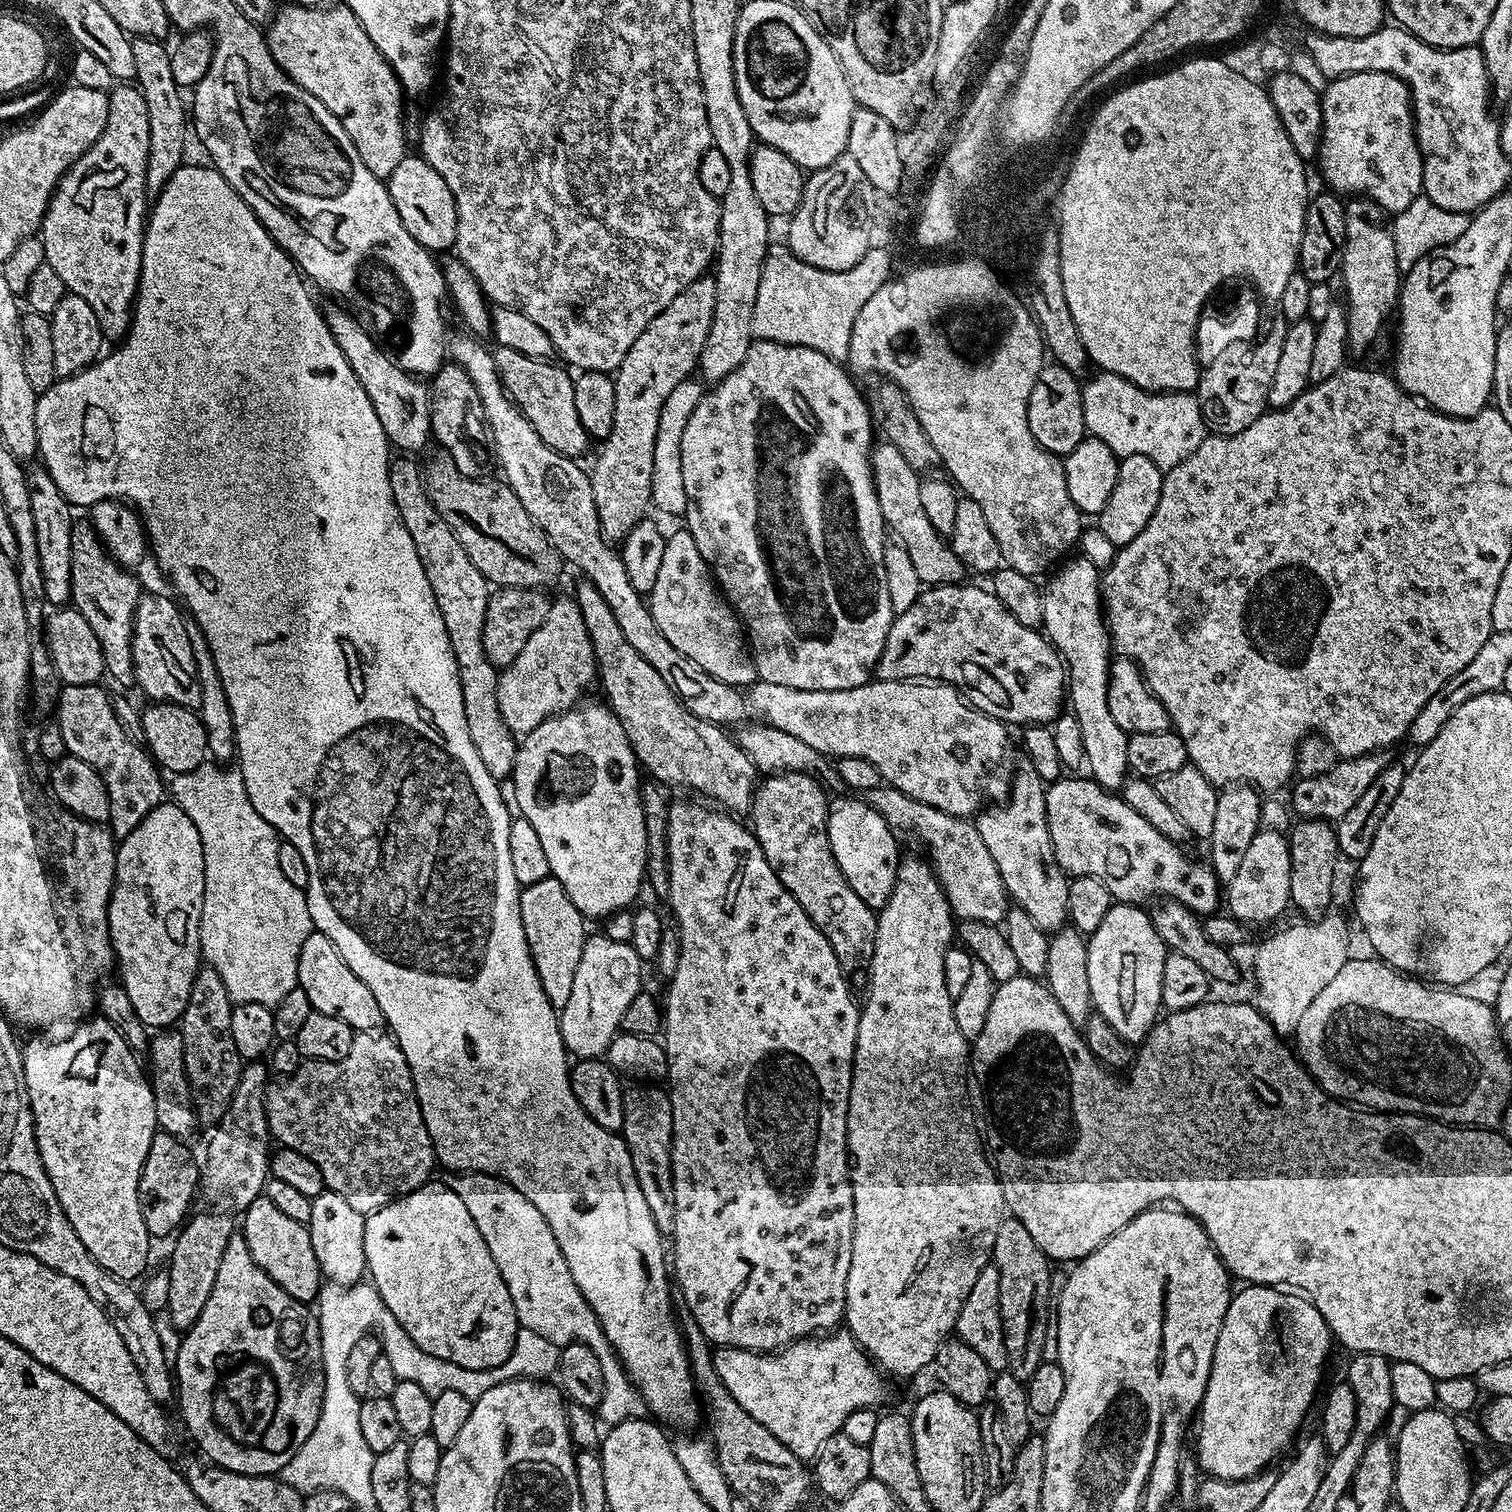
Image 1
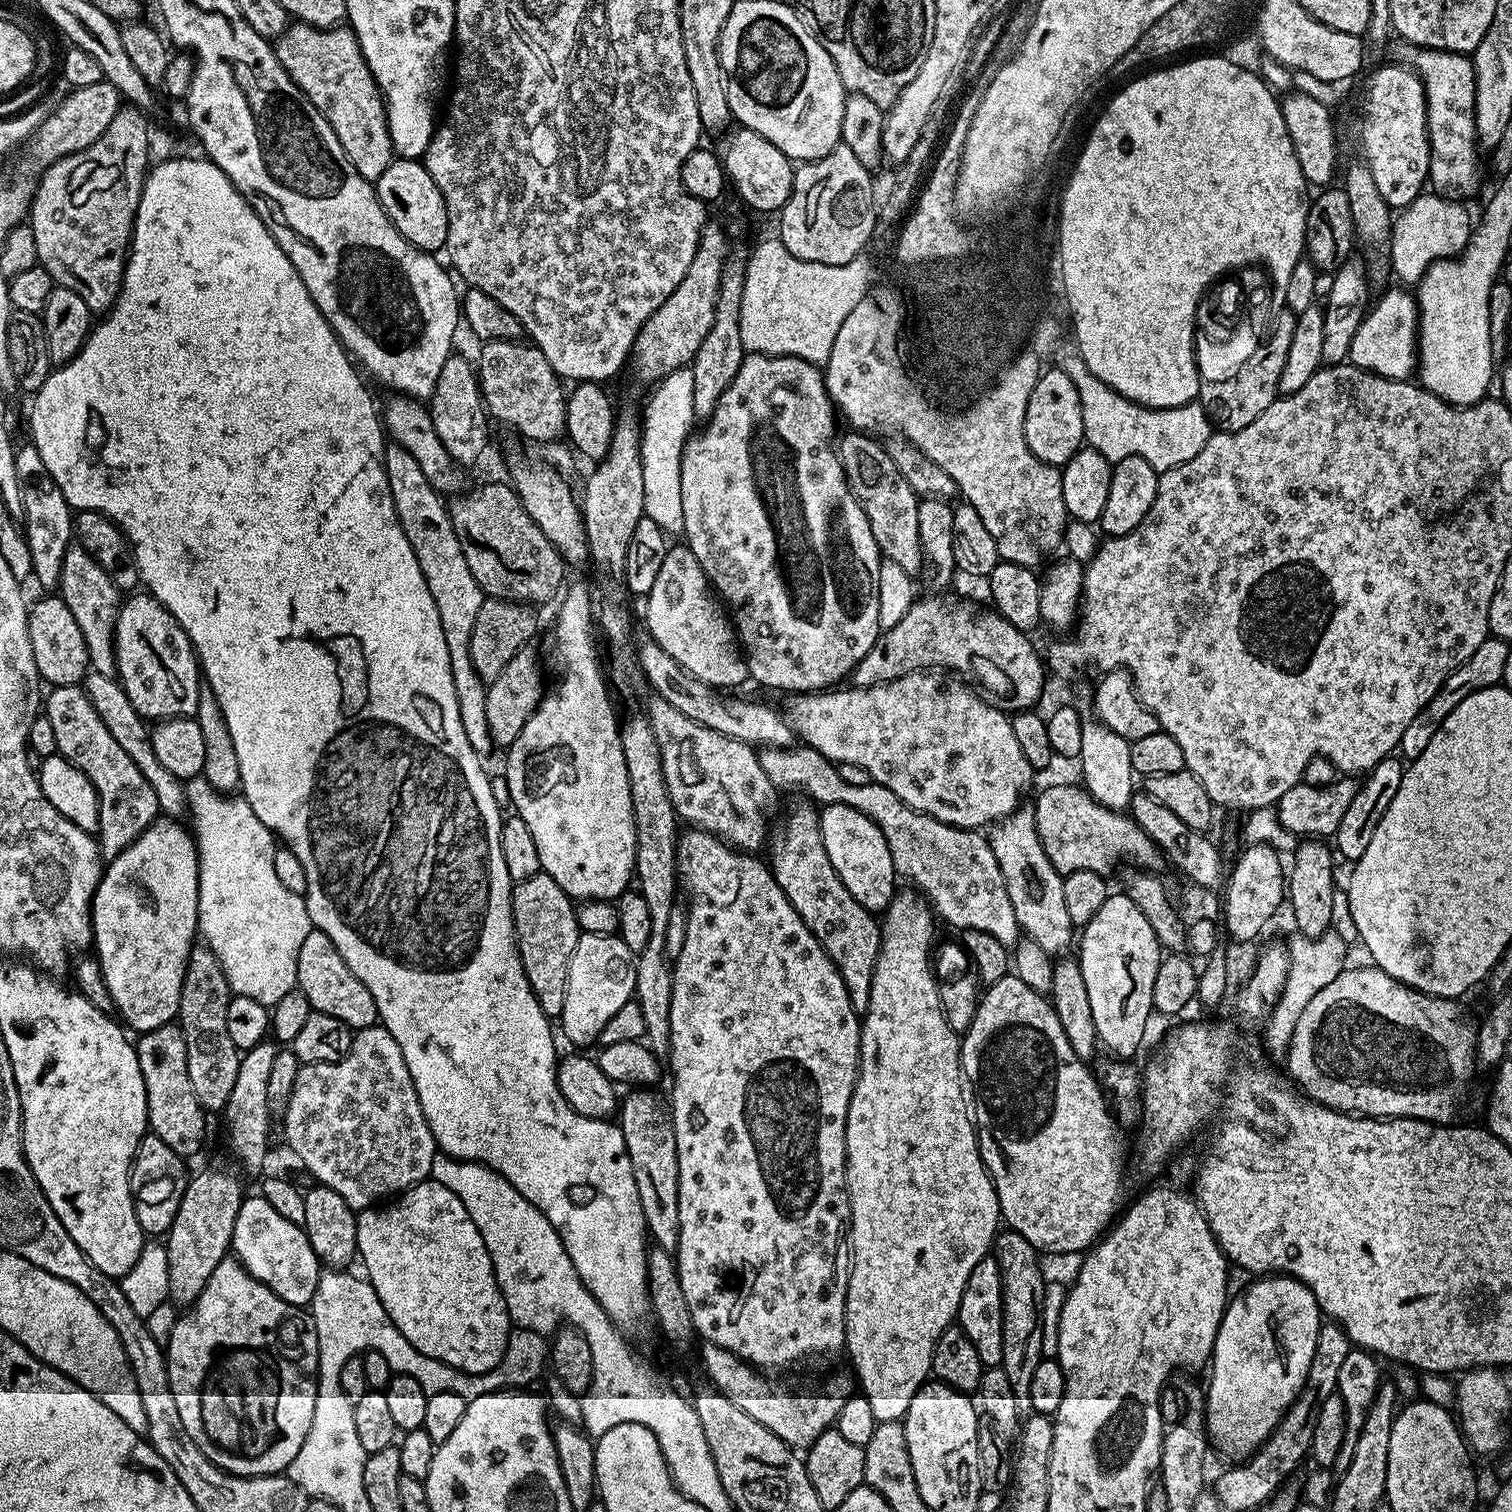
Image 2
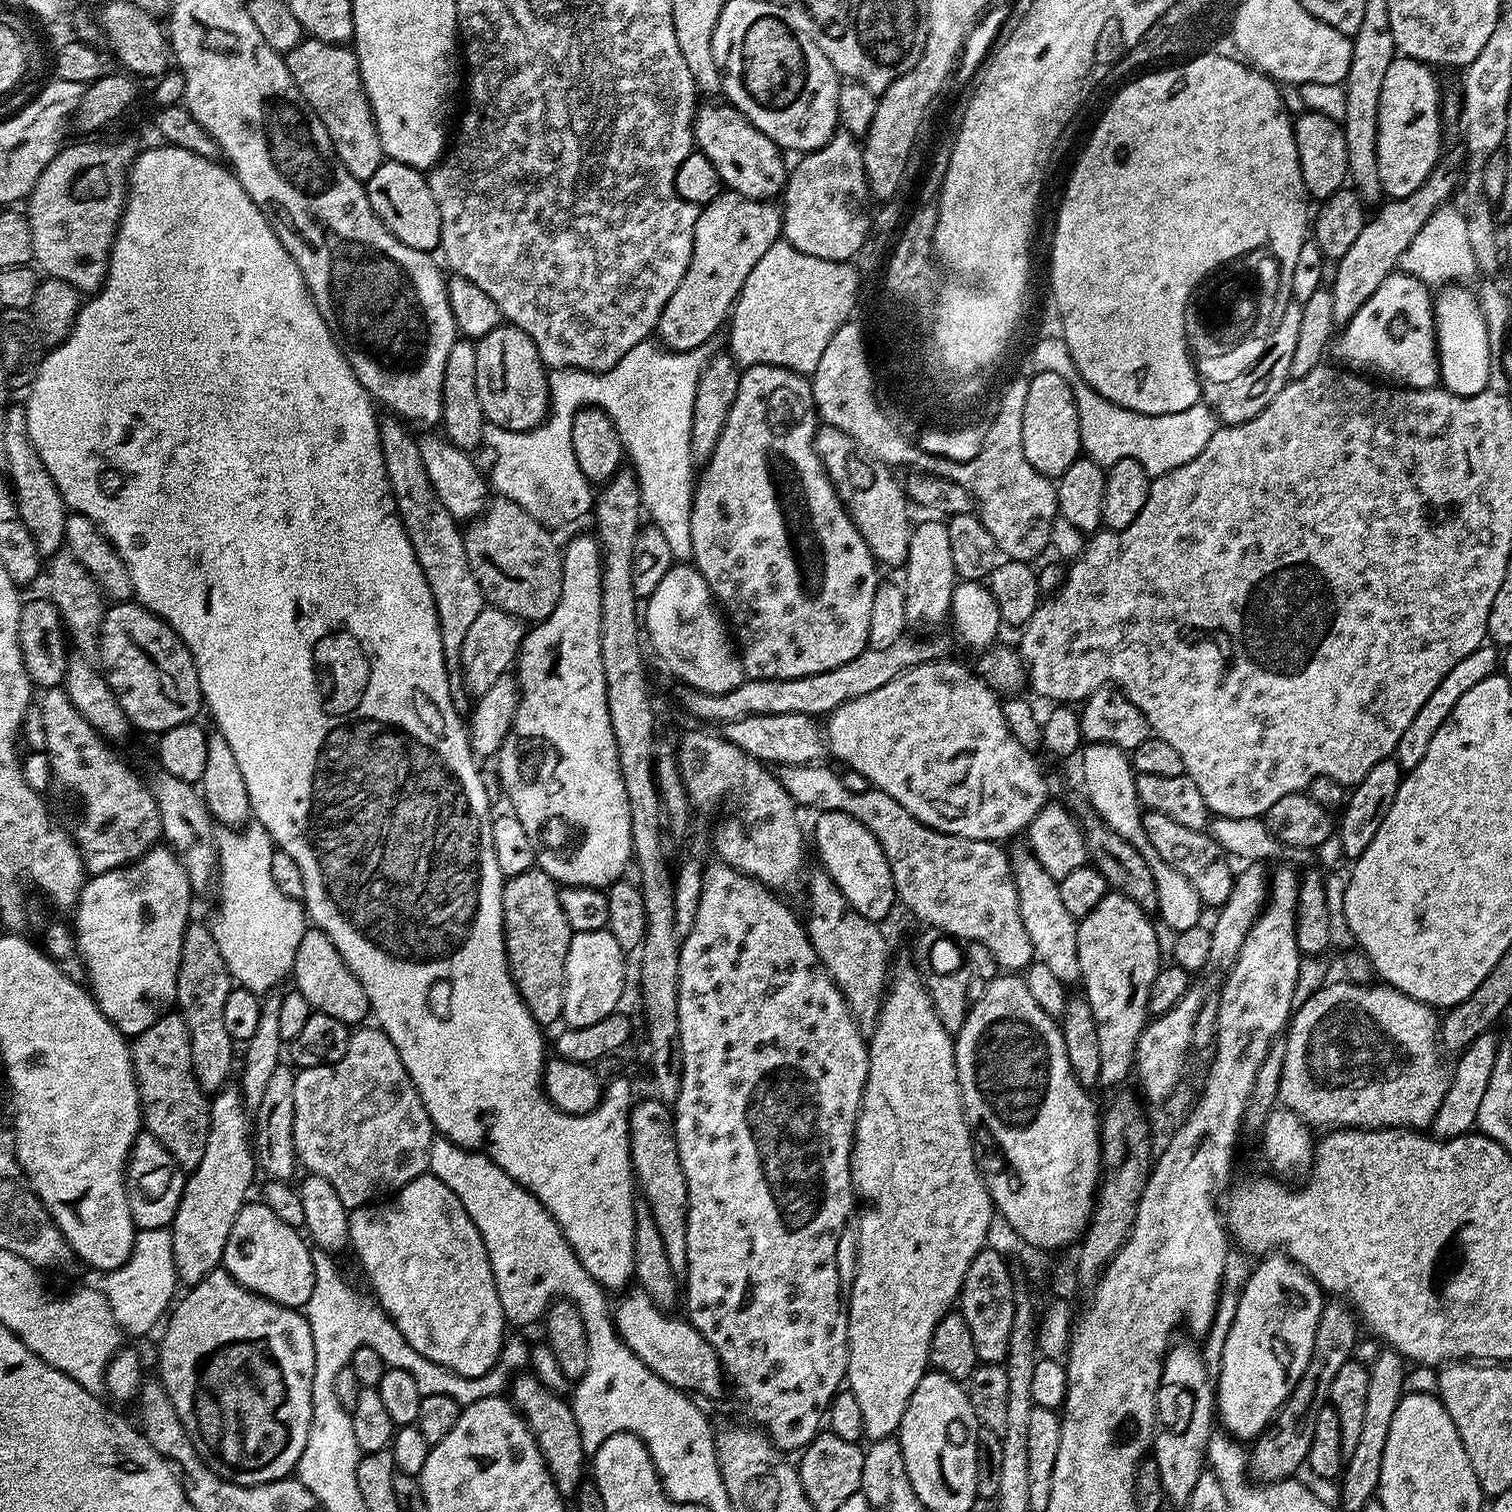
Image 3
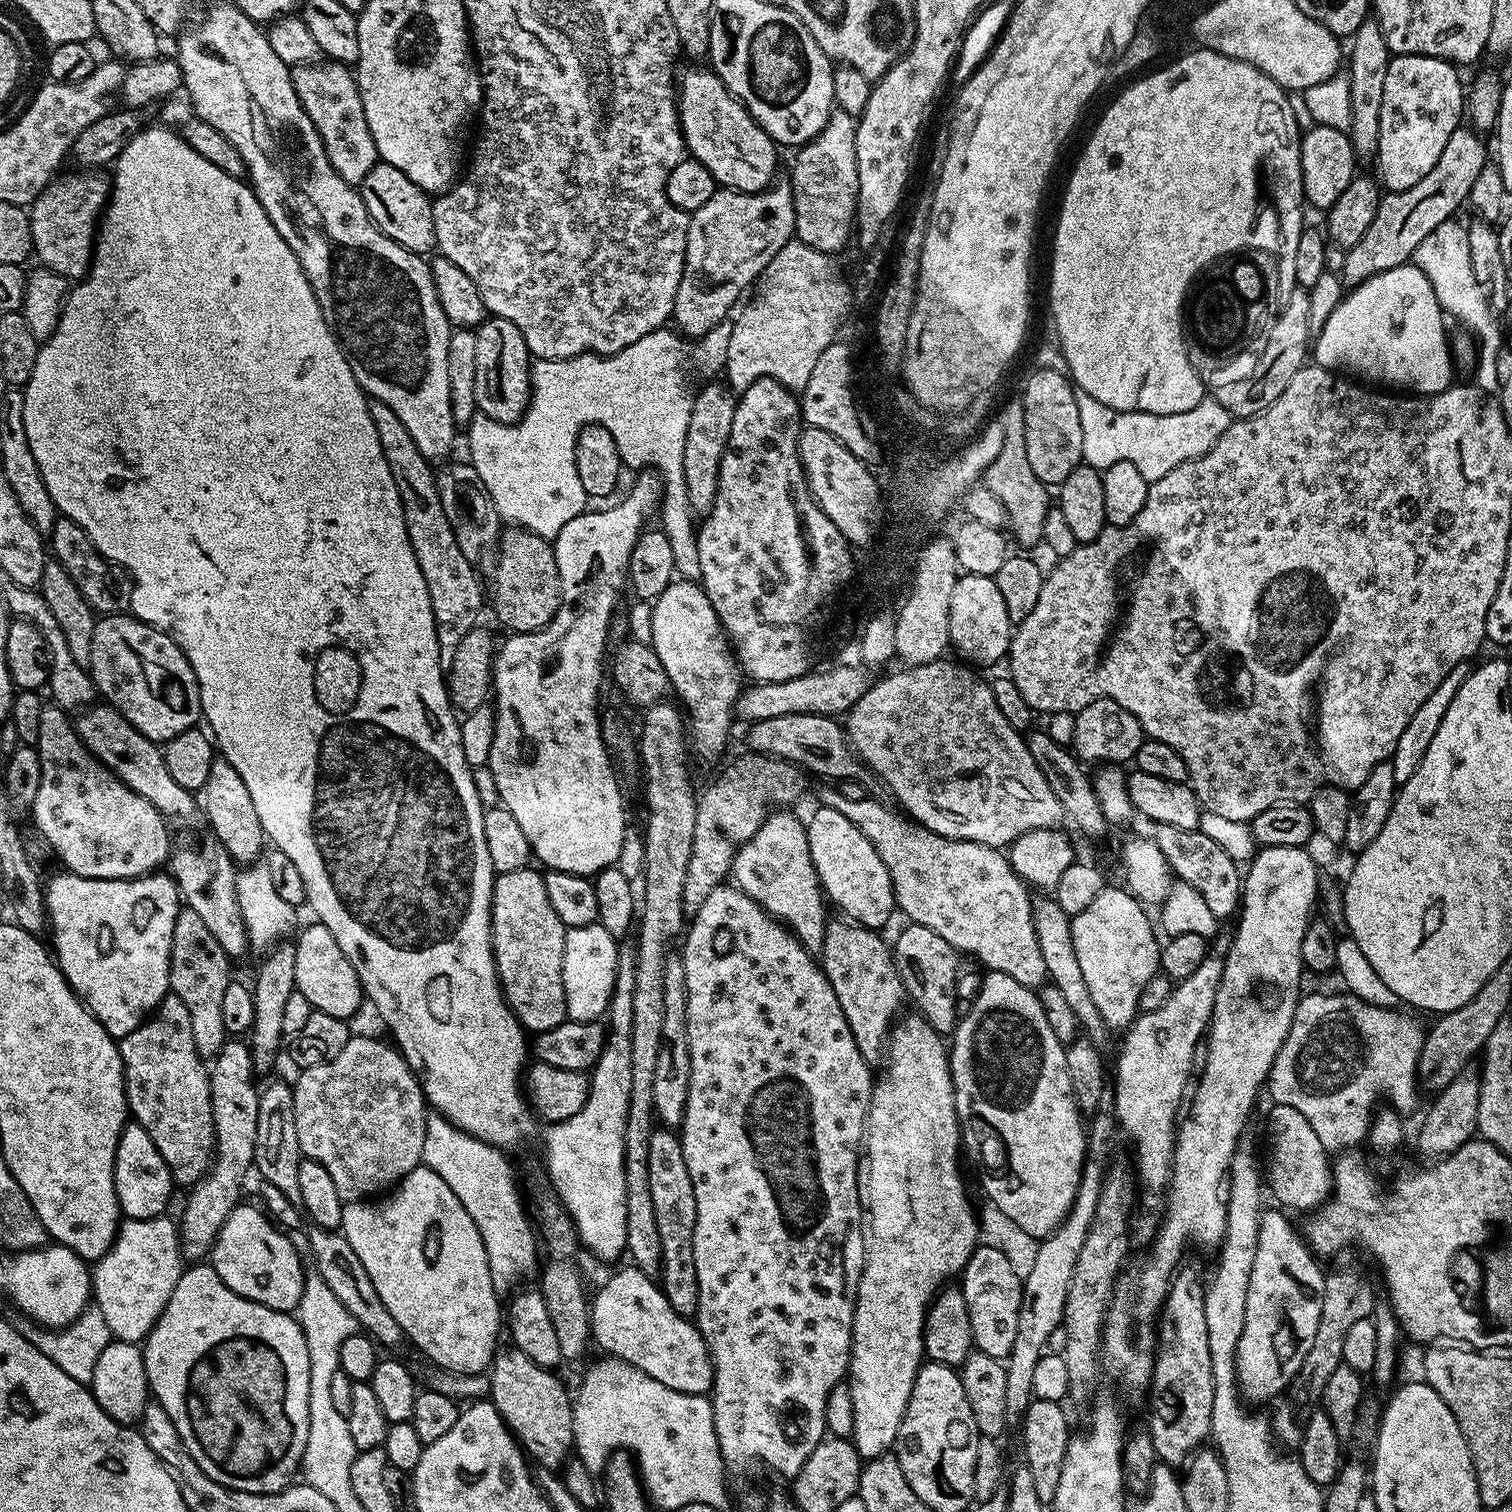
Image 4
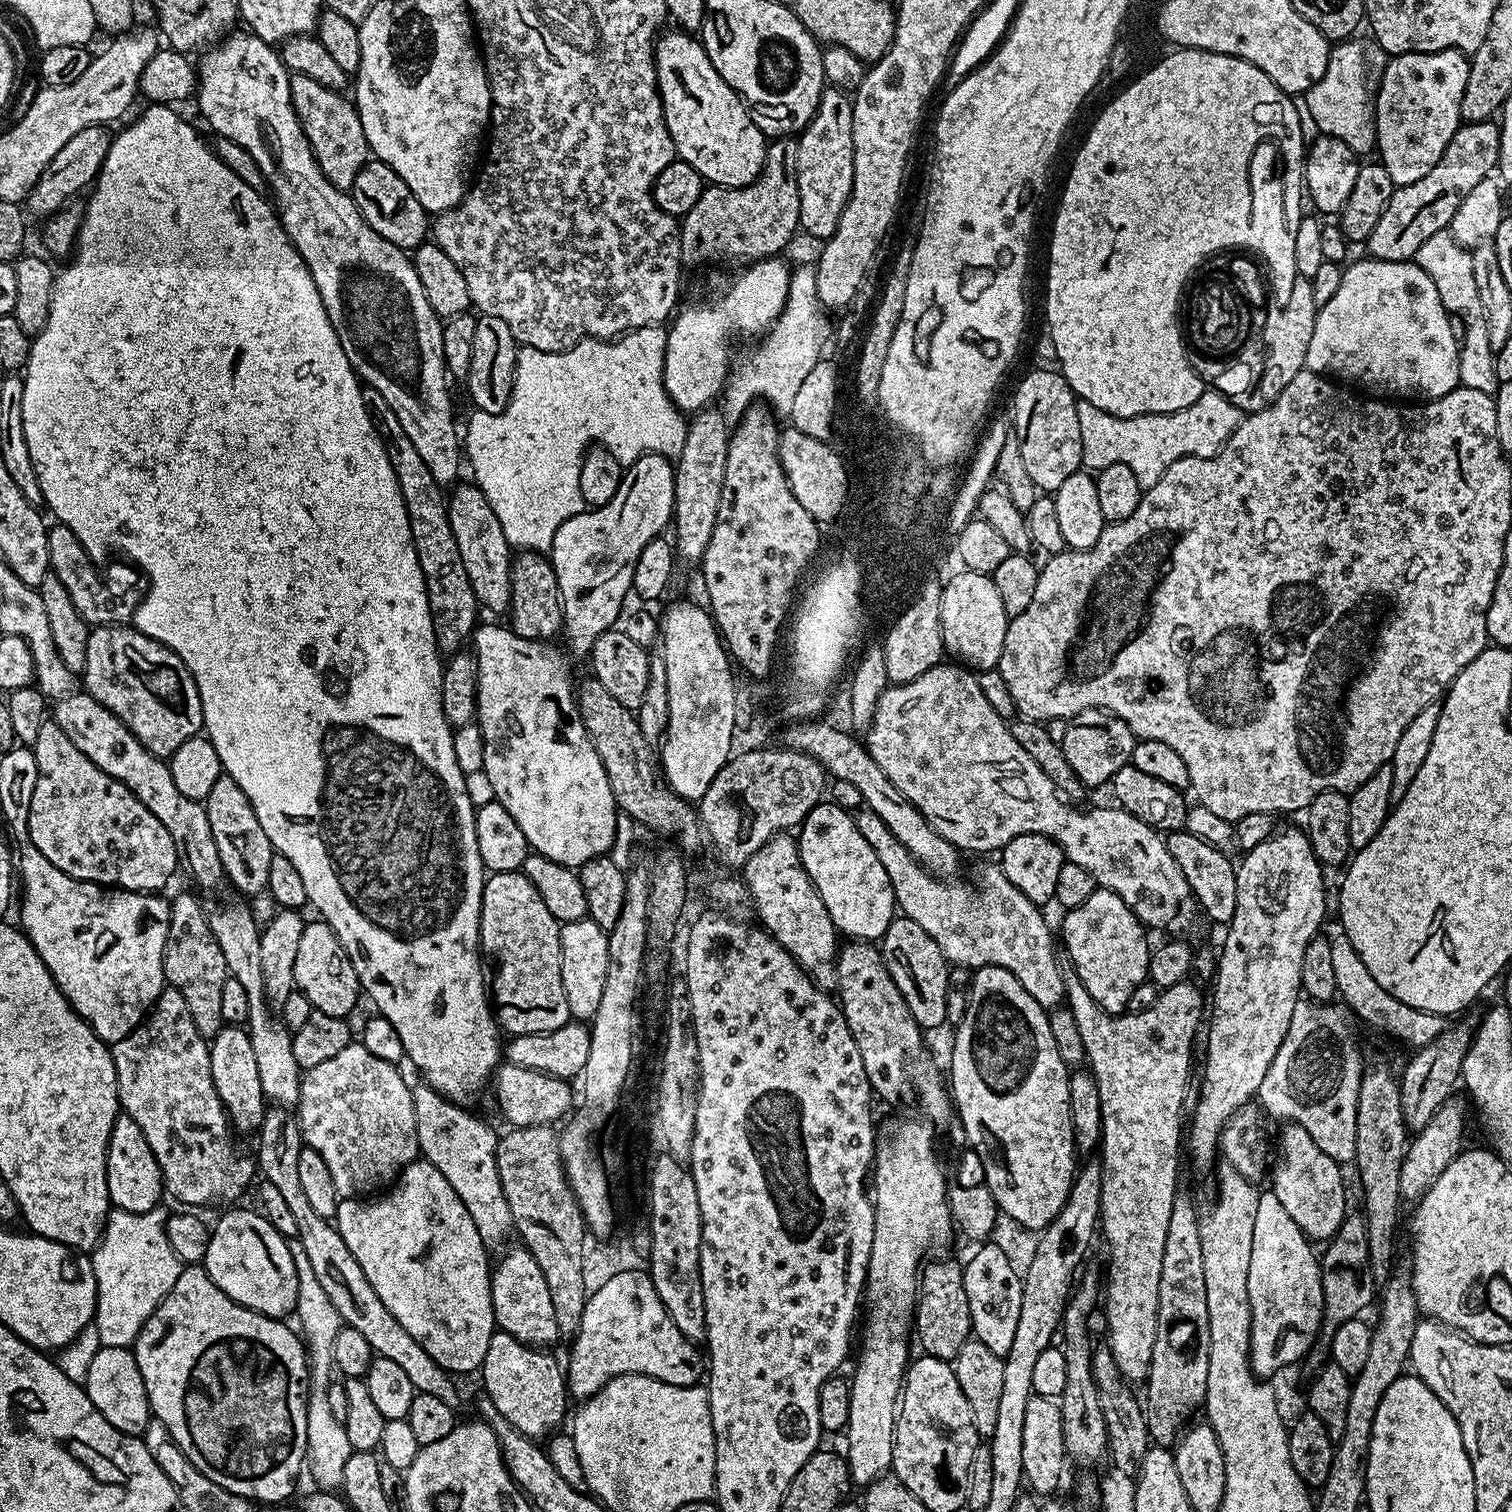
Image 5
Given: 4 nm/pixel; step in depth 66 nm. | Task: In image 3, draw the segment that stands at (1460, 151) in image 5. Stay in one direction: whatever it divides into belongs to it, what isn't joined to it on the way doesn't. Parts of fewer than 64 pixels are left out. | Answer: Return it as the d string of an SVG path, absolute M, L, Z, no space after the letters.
M1437 166L1428 175L1426 182L1422 186L1418 186L1418 190L1414 190L1414 194L1401 200L1389 199L1387 202L1381 203L1373 211L1377 211L1373 216L1371 213L1362 234L1358 234L1358 238L1352 243L1350 250L1346 250L1346 254L1342 254L1342 258L1336 261L1338 278L1334 280L1330 289L1334 298L1334 322L1336 325L1348 324L1350 318L1354 318L1354 314L1358 314L1358 310L1362 310L1362 306L1366 306L1366 298L1370 298L1370 294L1374 294L1374 290L1378 290L1378 286L1382 286L1382 282L1387 276L1397 271L1406 246L1410 246L1410 242L1414 242L1414 234L1418 234L1418 230L1422 230L1426 218L1430 218L1433 210L1445 207L1453 199L1458 188L1458 172L1456 174L1454 169L1444 167Z

